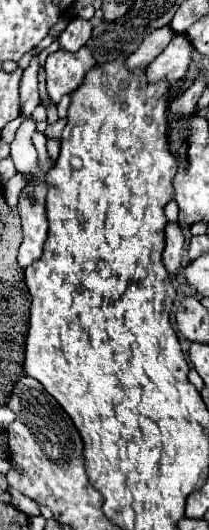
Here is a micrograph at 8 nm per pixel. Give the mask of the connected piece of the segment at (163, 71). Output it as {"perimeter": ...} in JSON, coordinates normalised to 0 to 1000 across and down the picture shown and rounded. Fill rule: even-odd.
{"perimeter":[[[847,66],[789,96],[703,126],[703,149],[713,153],[856,153],[914,119],[914,92],[895,66]]]}

